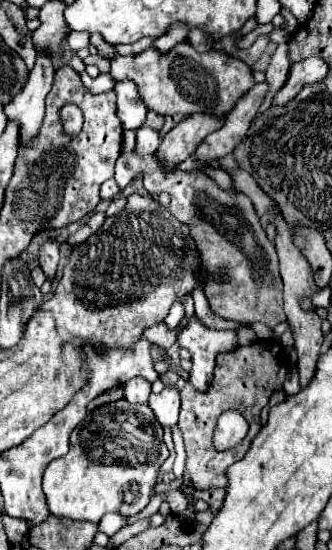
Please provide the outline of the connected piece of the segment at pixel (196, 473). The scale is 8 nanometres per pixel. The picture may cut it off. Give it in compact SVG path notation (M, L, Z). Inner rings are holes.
M257 342L253 348L249 348L247 354L241 356L241 346L233 352L219 354L213 382L207 386L207 390L197 392L189 382L181 390L181 412L179 412L179 428L185 438L186 462L185 471L191 474L191 482L197 490L205 488L225 488L227 486L227 468L243 458L251 446L251 440L261 430L259 412L263 406L267 406L271 394L279 390L287 376L287 360L283 354L283 348L279 342ZM225 410L237 410L245 416L249 422L249 432L243 438L241 444L219 452L213 446L213 432L215 422Z

